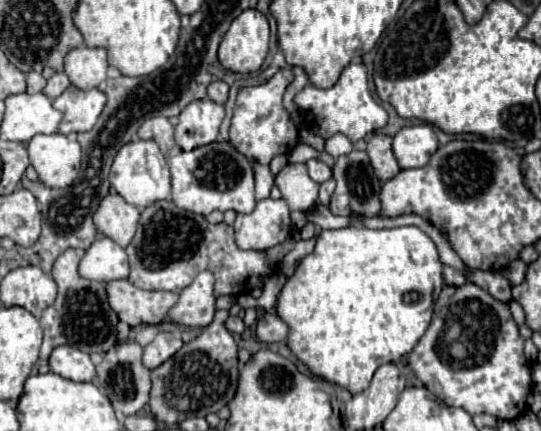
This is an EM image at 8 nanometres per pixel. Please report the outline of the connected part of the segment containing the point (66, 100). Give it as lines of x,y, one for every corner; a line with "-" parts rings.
77,87
65,89
55,101
53,107
63,113
63,121
59,125
59,133
81,133
93,129
101,109
105,107
105,93
99,89
81,91

